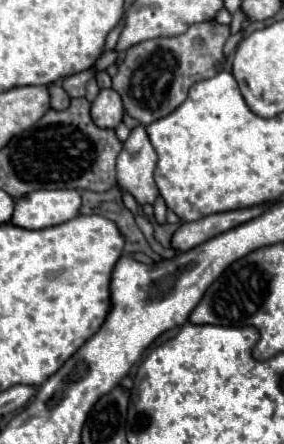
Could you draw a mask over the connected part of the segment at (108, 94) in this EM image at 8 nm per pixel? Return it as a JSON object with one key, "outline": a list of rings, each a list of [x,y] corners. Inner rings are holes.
{"outline":[[[102,89],[98,97],[92,101],[92,117],[98,127],[114,129],[124,117],[120,95],[114,89]]]}

